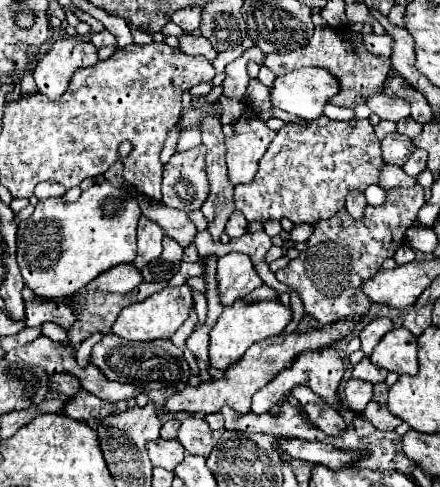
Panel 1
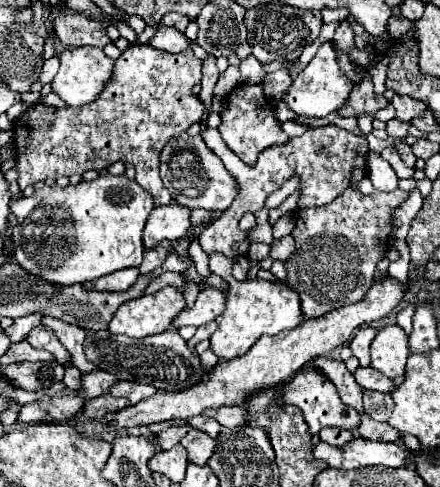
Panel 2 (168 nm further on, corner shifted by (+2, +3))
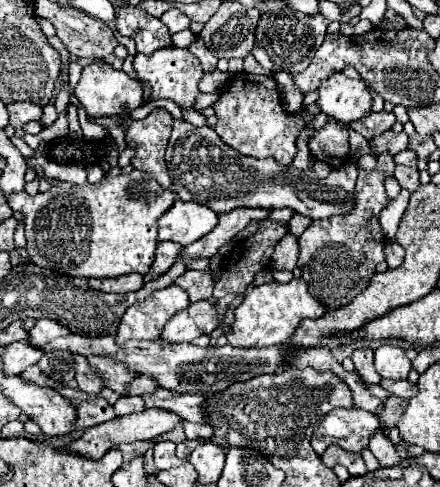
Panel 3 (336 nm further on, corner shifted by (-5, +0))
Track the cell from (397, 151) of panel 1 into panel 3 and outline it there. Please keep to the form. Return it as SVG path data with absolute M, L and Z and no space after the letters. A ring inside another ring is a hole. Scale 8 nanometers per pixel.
M398 165L396 171L394 171L394 177L398 179L398 183L400 183L404 189L416 191L416 187L418 187L418 169Z

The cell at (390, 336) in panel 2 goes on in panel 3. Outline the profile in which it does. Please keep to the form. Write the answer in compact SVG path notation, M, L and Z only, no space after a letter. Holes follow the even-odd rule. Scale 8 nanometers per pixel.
M390 343L376 349L374 363L380 377L388 377L388 379L406 379L408 371L412 369L410 359L406 357L406 351Z

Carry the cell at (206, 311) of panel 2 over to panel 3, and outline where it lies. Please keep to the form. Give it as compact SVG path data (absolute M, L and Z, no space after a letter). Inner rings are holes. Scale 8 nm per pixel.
M196 301L166 323L162 339L168 343L192 341L198 335L212 333L216 327L218 327L218 313L214 305L210 301Z

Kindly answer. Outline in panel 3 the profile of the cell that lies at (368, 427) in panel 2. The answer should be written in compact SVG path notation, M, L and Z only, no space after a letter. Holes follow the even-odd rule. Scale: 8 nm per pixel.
M382 429L374 431L374 435L370 437L370 451L374 453L374 457L380 461L382 467L392 467L400 461L398 449L392 445L392 441L386 437L386 433Z

